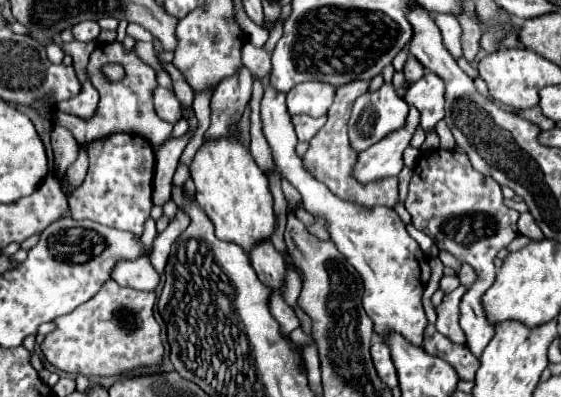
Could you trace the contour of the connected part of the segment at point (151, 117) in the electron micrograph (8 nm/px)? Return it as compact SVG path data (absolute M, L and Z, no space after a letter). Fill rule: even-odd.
M107 43L107 45L97 45L97 49L91 53L89 63L87 63L87 77L93 83L93 87L99 91L101 101L99 101L99 109L97 115L89 121L55 111L55 125L61 125L65 129L69 129L75 137L75 141L79 145L83 143L91 143L95 139L99 139L105 133L139 133L145 139L149 139L151 145L161 145L163 141L167 141L171 137L171 125L163 123L153 109L153 91L157 89L157 73L151 65L147 65L145 61L141 61L141 57L133 51L125 51L121 43ZM103 63L121 63L125 67L125 79L119 83L107 83L101 77L101 65Z

